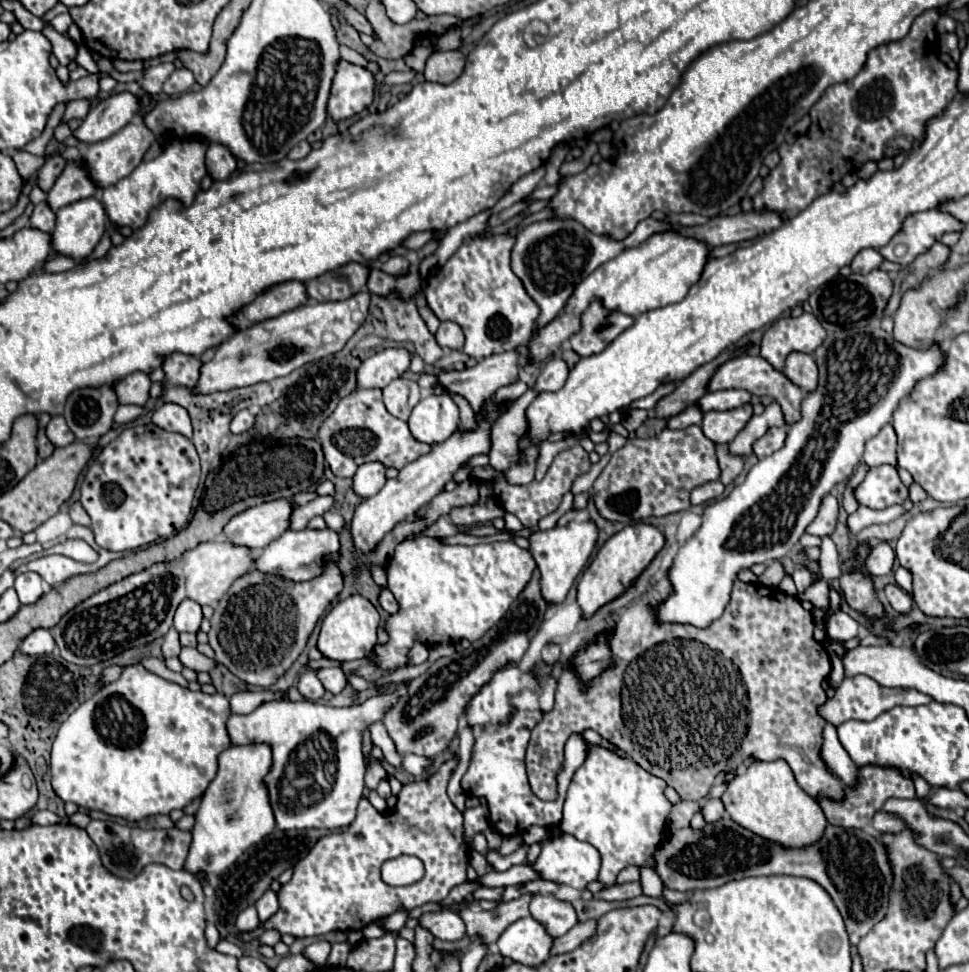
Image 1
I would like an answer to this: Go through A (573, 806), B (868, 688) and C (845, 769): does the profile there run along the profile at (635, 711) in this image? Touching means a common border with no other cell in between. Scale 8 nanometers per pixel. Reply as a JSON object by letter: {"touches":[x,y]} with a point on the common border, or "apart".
{"A":{"touches":[649,772]},"B":{"touches":[819,714]},"C":{"touches":[824,761]}}

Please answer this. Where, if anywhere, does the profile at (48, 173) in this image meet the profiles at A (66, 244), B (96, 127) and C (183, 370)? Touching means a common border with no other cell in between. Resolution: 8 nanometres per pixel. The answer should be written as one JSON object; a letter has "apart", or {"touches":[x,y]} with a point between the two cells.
{"A":"apart","B":"apart","C":"apart"}

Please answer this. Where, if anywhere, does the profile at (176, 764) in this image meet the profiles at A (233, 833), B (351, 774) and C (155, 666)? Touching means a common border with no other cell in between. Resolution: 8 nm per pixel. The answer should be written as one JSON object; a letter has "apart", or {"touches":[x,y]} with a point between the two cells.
{"A":{"touches":[216,769]},"B":{"touches":[226,729]},"C":{"touches":[161,676]}}

